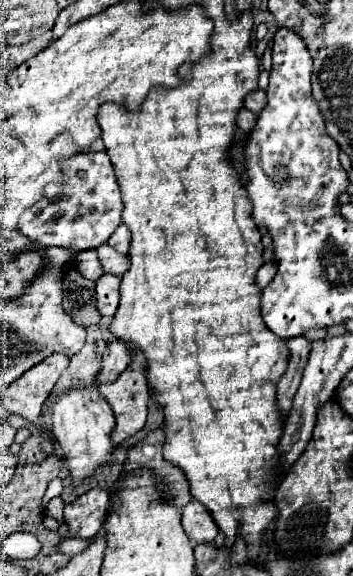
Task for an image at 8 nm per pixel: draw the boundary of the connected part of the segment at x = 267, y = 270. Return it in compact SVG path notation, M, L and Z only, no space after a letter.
M267 262L267 264L263 264L261 268L259 268L259 272L257 272L257 276L255 276L255 284L263 290L269 282L271 282L271 278L273 278L273 270L275 268L275 264L273 262Z

